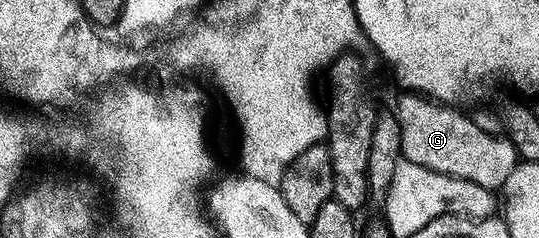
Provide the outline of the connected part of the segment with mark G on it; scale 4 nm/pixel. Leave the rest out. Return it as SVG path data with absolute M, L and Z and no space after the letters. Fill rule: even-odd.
M406 94L399 102L396 115L400 122L403 157L440 174L466 179L491 190L501 189L508 174L520 163L514 144L505 135L486 134L466 112L457 112L446 104L449 103L421 94Z

